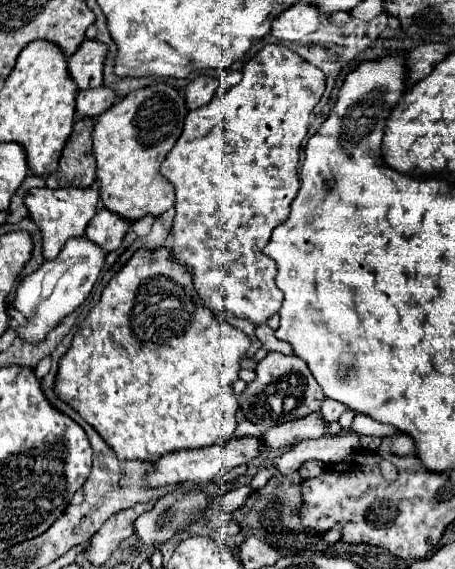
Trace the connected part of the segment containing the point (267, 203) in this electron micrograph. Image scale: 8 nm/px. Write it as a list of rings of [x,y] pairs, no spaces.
[[[266,44],[246,62],[242,80],[234,88],[222,98],[212,98],[210,104],[188,112],[178,142],[160,166],[160,174],[174,186],[176,194],[176,216],[168,248],[174,262],[188,268],[204,306],[220,316],[232,314],[260,326],[280,310],[282,292],[274,282],[276,262],[262,254],[262,248],[268,244],[272,230],[286,222],[290,204],[298,194],[300,144],[308,134],[310,114],[320,102],[324,88],[326,76],[320,68],[284,46]]]

